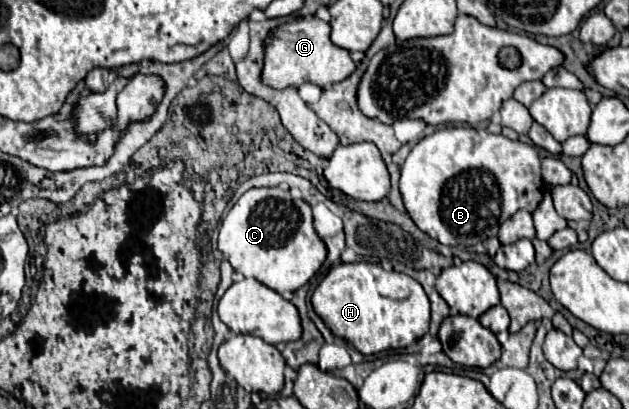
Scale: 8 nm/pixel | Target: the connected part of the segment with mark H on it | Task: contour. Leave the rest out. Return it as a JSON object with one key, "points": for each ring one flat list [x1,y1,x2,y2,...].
{"points":[[340,263,316,287,314,311,326,327,350,341,362,355,386,349,402,349,426,335,430,327,430,303,422,285,398,271,384,271,374,263]]}

